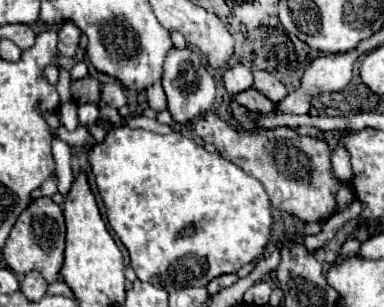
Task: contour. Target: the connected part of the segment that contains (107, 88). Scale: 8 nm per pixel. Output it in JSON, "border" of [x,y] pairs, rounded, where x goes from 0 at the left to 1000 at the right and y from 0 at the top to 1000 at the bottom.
{"border":[[[273,274],[263,293],[263,326],[294,352],[315,352],[331,339],[331,313],[315,274]]]}

